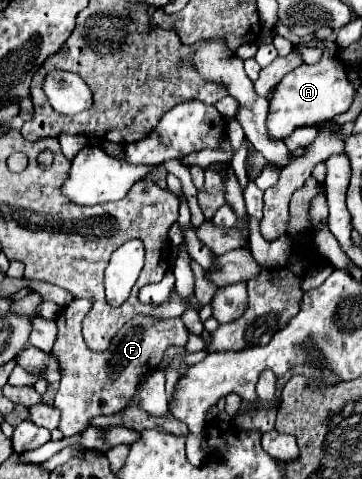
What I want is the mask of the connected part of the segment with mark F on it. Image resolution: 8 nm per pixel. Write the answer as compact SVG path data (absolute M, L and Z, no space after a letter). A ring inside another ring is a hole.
M74 299L56 317L58 337L52 355L60 363L62 379L54 399L54 407L60 407L62 411L58 427L64 437L86 431L90 427L90 421L98 415L112 415L122 411L132 399L140 381L158 367L164 357L164 351L168 347L184 347L190 335L180 319L156 321L148 317L136 317L116 333L106 351L92 351L84 343L80 333L80 315L86 315L88 307L90 303L86 299Z

